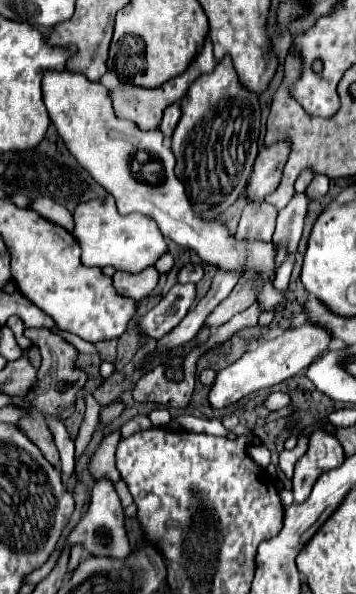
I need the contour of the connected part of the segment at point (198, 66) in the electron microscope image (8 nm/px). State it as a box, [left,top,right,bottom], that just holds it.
[110,38,216,130]

